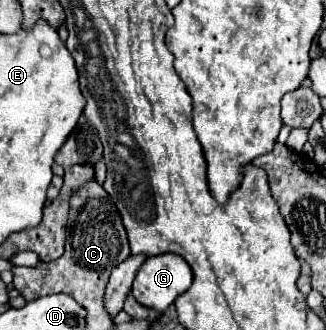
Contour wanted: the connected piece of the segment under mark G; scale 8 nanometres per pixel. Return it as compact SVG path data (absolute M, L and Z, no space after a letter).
M168 252L150 256L142 264L134 278L132 294L140 304L156 312L164 312L178 294L188 290L190 284L192 270L186 260L178 258L174 252Z

